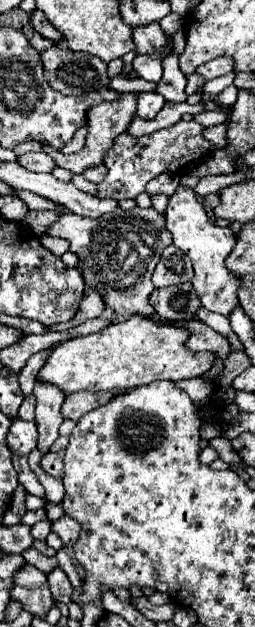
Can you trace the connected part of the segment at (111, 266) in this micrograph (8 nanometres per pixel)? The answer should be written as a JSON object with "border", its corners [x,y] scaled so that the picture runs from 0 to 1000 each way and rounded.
{"border":[[[518,332],[518,335],[447,335],[439,341],[408,341],[392,344],[384,351],[376,348],[329,348],[329,344],[298,344],[298,341],[251,341],[251,344],[227,344],[220,357],[204,357],[204,364],[188,364],[188,376],[227,376],[227,380],[259,380],[275,386],[275,399],[290,405],[306,405],[306,411],[329,418],[322,424],[322,440],[337,447],[337,453],[353,459],[369,459],[408,485],[424,491],[439,491],[463,504],[478,507],[510,507],[525,501],[541,504],[596,504],[604,501],[604,491],[596,485],[580,482],[596,463],[604,463],[604,453],[596,453],[596,434],[612,427],[612,418],[635,405],[635,399],[675,389],[675,376],[667,370],[643,364],[643,344],[620,341],[604,332]]]}

